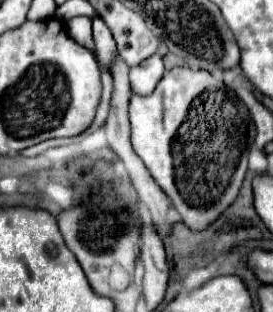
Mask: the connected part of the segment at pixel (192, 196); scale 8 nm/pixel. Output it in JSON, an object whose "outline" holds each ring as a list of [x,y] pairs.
{"outline":[[[173,68],[163,74],[149,96],[139,96],[131,90],[129,122],[133,150],[145,162],[155,182],[171,198],[185,226],[193,232],[207,230],[235,202],[247,172],[247,154],[251,148],[251,138],[255,136],[247,108],[237,100],[233,92],[225,88],[225,84],[215,74],[191,68]]]}

